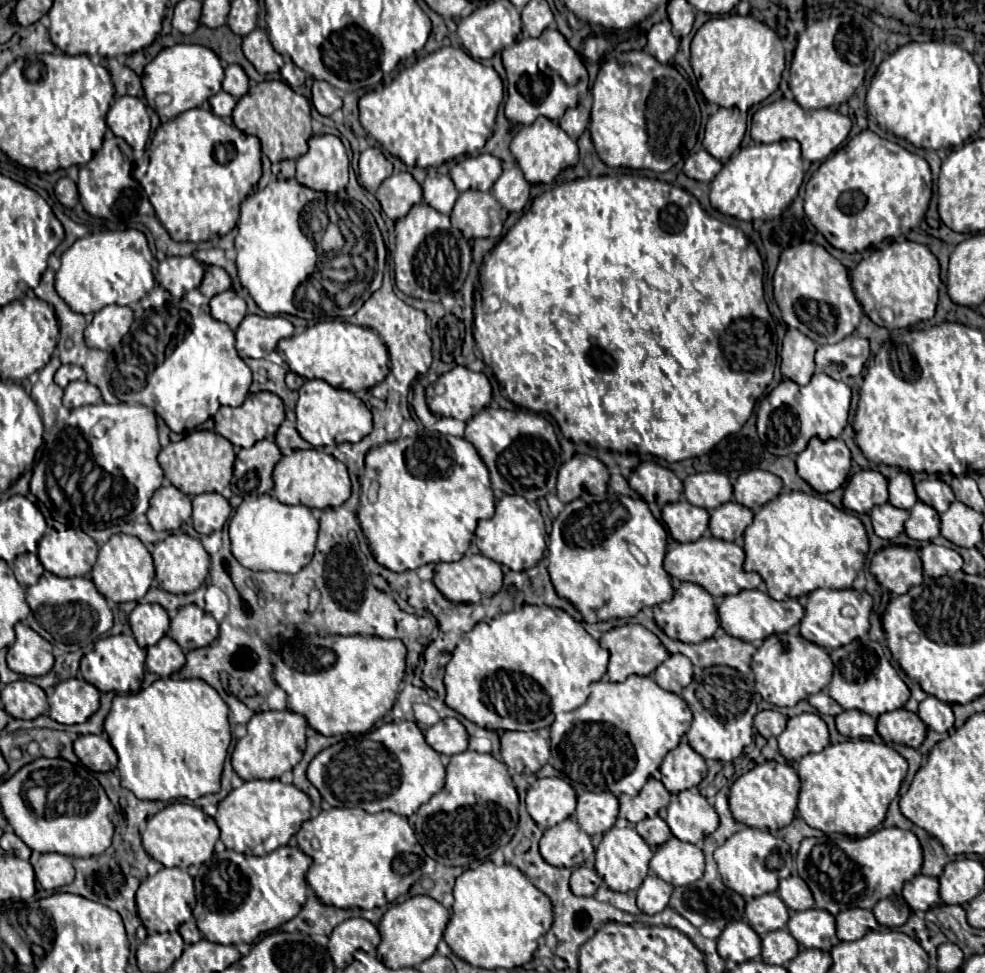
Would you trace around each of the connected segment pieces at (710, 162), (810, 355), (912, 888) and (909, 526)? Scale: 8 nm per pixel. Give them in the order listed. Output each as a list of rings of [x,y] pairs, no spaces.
[[[698,150],[696,154],[692,154],[686,164],[684,164],[684,174],[688,178],[700,180],[700,182],[710,182],[722,168],[722,162],[716,160],[714,156],[710,156],[706,150]]]
[[[788,330],[782,340],[782,376],[796,384],[808,384],[814,374],[814,352],[818,344],[798,330]]]
[[[918,874],[916,878],[912,878],[910,882],[904,884],[902,888],[902,896],[908,902],[908,906],[916,912],[916,910],[930,910],[940,906],[940,892],[938,892],[938,880],[936,878],[928,878],[924,874]]]
[[[916,502],[916,506],[910,510],[910,518],[906,522],[906,534],[920,542],[936,538],[940,534],[938,512],[924,502]]]

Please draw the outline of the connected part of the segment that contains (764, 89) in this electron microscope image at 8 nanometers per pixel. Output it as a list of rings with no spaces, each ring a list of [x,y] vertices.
[[[730,14],[708,20],[698,28],[692,38],[690,66],[708,102],[746,112],[750,106],[760,104],[776,92],[784,70],[784,50],[780,50],[778,34],[766,24],[752,16]]]

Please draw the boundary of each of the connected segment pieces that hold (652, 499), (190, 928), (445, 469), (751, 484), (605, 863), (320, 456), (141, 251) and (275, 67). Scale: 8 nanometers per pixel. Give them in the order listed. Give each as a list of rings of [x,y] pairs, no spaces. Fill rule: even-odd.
[[[641,462],[638,468],[632,470],[628,482],[630,488],[634,488],[648,504],[658,521],[662,521],[660,518],[664,504],[676,502],[684,492],[678,476],[672,470],[654,462]]]
[[[194,920],[184,922],[180,926],[180,934],[182,934],[182,938],[184,938],[186,944],[194,944],[194,942],[198,942],[202,938],[202,934],[200,934],[200,930],[198,930],[198,926],[196,926]]]
[[[424,432],[386,442],[366,454],[365,477],[377,481],[380,488],[374,504],[362,500],[358,520],[374,560],[392,572],[460,560],[474,538],[478,520],[494,514],[488,468],[464,438]]]
[[[750,470],[742,474],[734,484],[736,502],[748,506],[752,512],[758,512],[780,492],[782,492],[782,480],[766,470]]]
[[[628,826],[628,828],[612,828],[604,834],[600,846],[595,851],[595,870],[604,878],[604,882],[610,886],[610,890],[616,892],[630,892],[638,890],[644,878],[648,876],[648,864],[652,858],[650,846],[640,838],[640,834]]]
[[[310,448],[294,450],[290,456],[284,456],[274,468],[274,496],[284,504],[304,504],[308,508],[336,508],[350,498],[350,478],[346,466],[334,456]]]
[[[127,228],[125,230],[102,230],[88,234],[84,238],[78,238],[64,254],[62,254],[62,266],[56,272],[54,288],[58,296],[78,314],[94,314],[102,310],[108,304],[128,306],[138,300],[142,300],[152,288],[154,288],[154,274],[152,274],[152,252],[148,246],[146,236],[140,230]]]
[[[260,28],[252,30],[252,34],[244,36],[242,42],[244,56],[254,64],[254,68],[260,74],[272,74],[282,68],[282,56],[274,50],[274,46],[268,40],[268,34]]]

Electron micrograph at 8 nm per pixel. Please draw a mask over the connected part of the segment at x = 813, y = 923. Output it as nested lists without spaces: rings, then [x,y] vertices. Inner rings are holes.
[[[804,910],[792,912],[788,920],[788,930],[804,948],[818,948],[830,952],[836,944],[840,944],[836,936],[836,920],[826,910]]]

